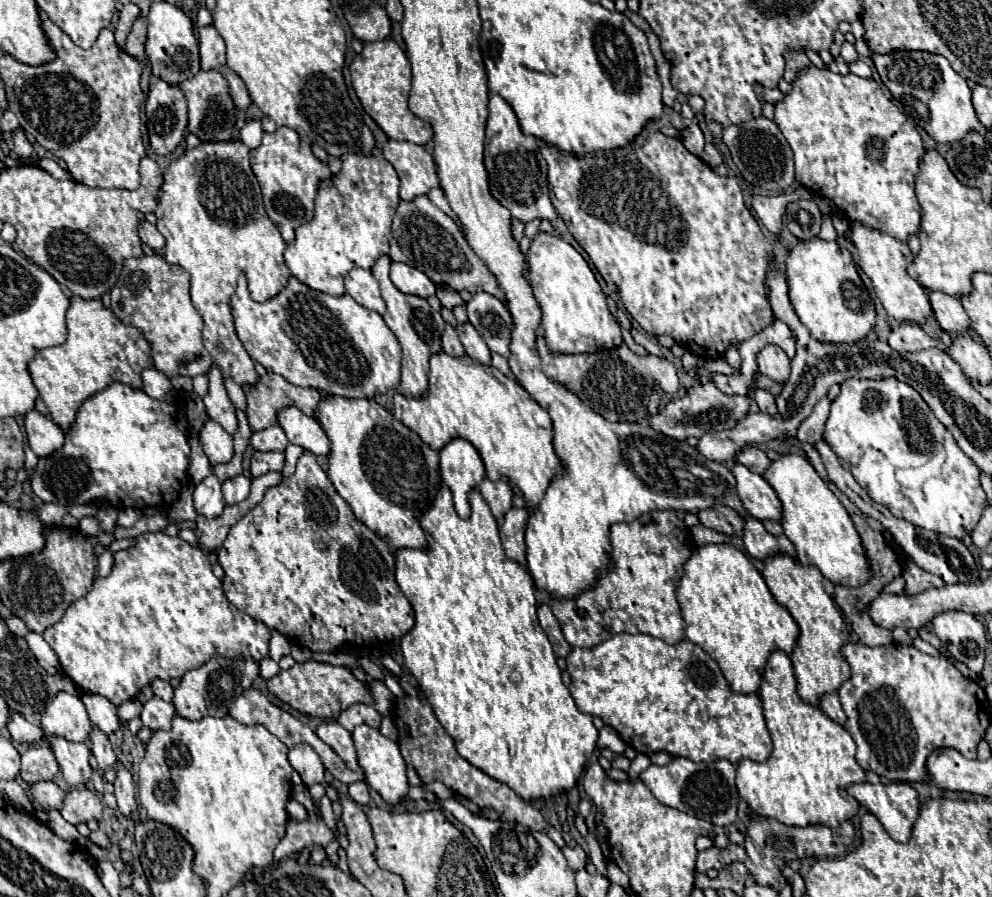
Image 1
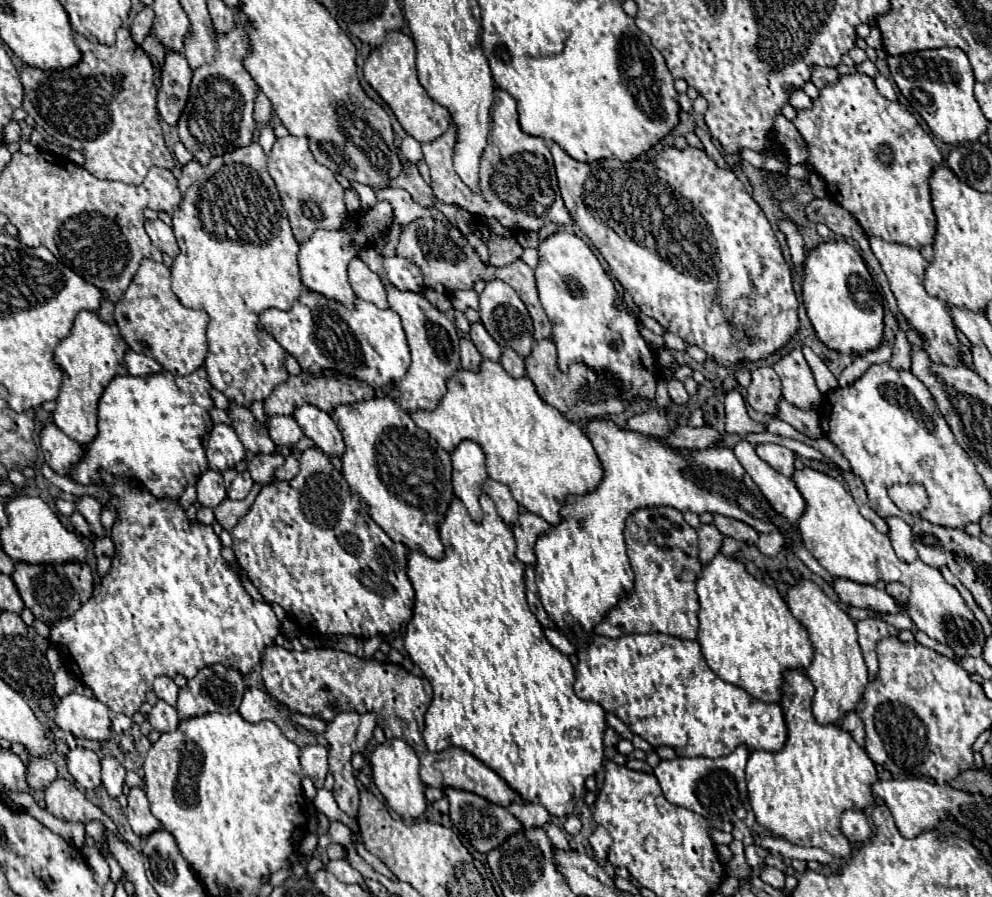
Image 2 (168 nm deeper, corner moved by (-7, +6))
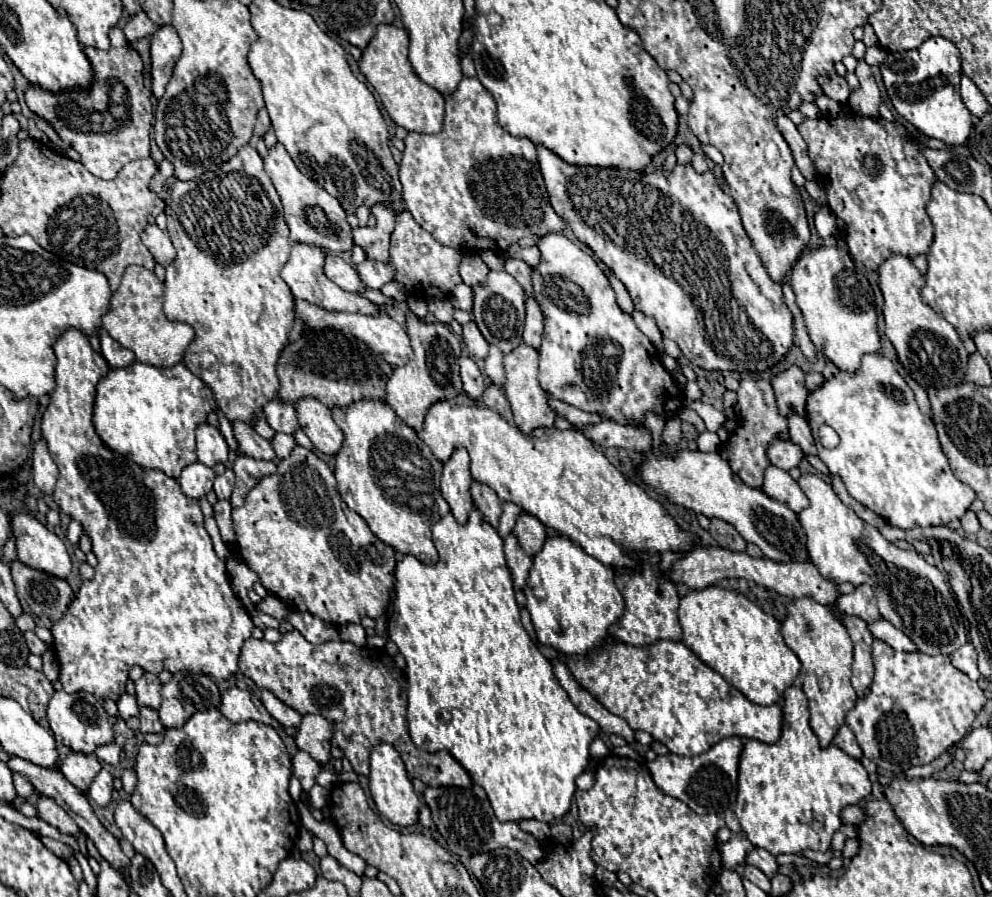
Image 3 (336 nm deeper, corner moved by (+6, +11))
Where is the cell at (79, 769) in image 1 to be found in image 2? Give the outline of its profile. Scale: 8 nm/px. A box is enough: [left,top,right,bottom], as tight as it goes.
[67,746,101,788]

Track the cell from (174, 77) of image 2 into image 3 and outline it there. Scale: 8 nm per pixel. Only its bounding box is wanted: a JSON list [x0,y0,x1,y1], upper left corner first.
[152,25,182,97]

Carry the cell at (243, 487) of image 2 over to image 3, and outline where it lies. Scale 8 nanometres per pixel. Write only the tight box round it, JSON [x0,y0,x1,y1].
[214,469,234,499]

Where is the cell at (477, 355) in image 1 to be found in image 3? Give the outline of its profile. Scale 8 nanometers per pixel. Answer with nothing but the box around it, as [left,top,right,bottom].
[462,321,488,359]

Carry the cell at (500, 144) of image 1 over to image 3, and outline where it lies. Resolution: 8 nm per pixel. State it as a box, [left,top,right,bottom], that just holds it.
[400,77,564,255]

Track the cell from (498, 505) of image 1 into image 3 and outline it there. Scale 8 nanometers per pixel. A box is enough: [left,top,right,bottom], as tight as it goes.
[472,481,502,529]

